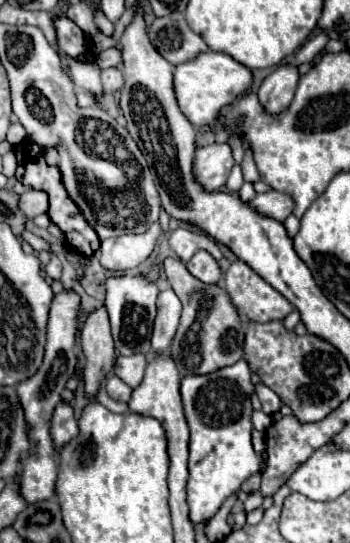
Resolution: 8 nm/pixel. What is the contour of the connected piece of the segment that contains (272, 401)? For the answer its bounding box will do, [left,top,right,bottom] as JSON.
[256,383,280,415]

